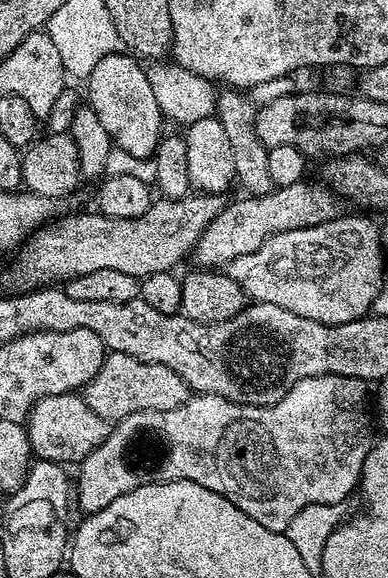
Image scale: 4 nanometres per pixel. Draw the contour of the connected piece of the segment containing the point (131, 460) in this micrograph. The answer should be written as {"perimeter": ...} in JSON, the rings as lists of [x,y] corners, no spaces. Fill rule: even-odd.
{"perimeter":[[[325,374],[300,380],[271,406],[245,406],[215,394],[198,394],[180,408],[136,412],[117,423],[104,444],[77,467],[76,506],[89,516],[108,508],[116,496],[124,496],[144,484],[192,480],[232,500],[256,524],[264,524],[272,532],[285,532],[300,508],[308,508],[308,504],[337,506],[359,489],[362,465],[372,445],[372,394],[366,390],[367,383],[360,378]]]}

